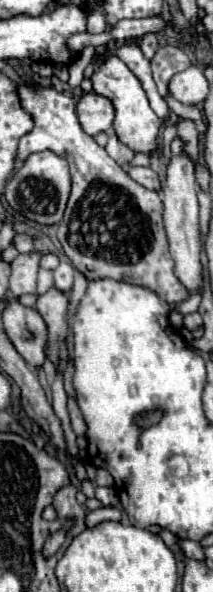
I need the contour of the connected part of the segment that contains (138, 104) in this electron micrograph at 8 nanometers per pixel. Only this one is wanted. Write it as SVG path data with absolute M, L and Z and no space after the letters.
M106 56L104 60L100 60L100 66L92 76L92 84L94 84L94 92L110 98L114 104L114 110L116 110L114 134L118 136L118 140L124 142L134 152L142 152L142 154L156 152L158 150L156 140L158 140L162 120L150 108L146 92L140 80L132 74L132 70L122 60L116 60L116 56Z

